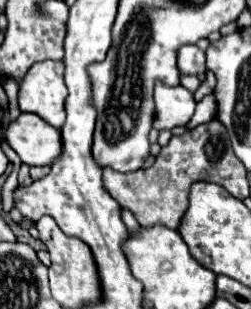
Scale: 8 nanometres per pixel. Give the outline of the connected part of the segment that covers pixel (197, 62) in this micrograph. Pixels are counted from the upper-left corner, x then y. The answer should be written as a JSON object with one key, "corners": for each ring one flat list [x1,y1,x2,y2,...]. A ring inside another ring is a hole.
{"corners":[[186,45,178,51,180,75,200,75,206,71,206,57,196,45]]}

